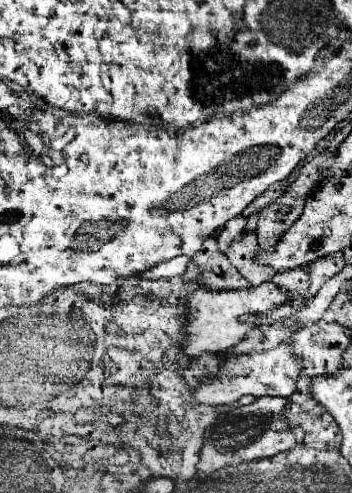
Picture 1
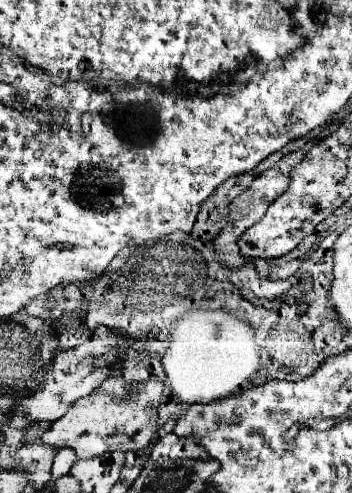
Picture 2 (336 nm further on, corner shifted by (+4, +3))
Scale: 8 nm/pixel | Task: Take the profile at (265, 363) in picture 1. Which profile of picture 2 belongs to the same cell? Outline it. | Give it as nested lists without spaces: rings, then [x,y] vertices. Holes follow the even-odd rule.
[[[146,381],[138,385],[138,391],[132,393],[132,399],[112,399],[110,395],[88,395],[78,399],[64,417],[56,419],[50,429],[42,435],[42,443],[60,451],[70,447],[76,451],[76,459],[88,459],[102,455],[106,451],[140,451],[156,441],[156,425],[152,411],[160,403],[164,385],[158,381]]]

